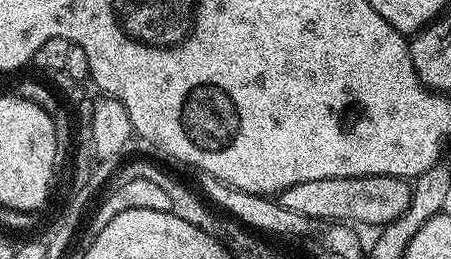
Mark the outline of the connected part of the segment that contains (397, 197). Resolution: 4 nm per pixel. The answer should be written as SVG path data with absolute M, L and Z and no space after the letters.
M392 175L308 179L308 183L296 183L296 187L288 187L277 194L276 200L285 210L310 216L314 220L383 227L404 215L409 207L411 190L412 185L407 178Z

